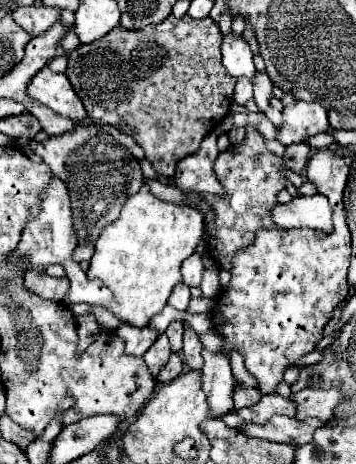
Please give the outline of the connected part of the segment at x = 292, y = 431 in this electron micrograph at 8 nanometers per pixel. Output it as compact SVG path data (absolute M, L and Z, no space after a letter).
M275 414L265 424L247 422L239 428L239 432L243 432L245 436L269 440L269 442L283 442L283 444L291 444L291 446L301 446L301 444L307 444L313 440L313 432L319 426L321 426L321 422L317 418L297 420L297 418Z

